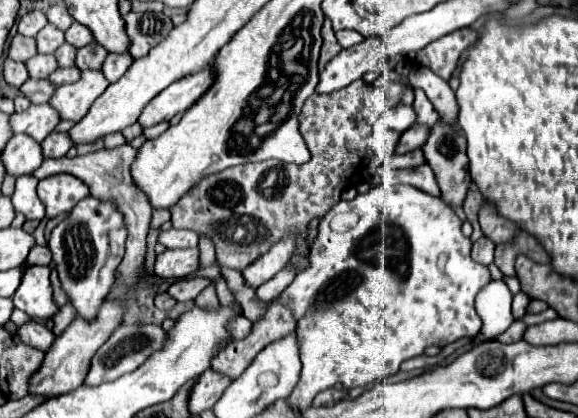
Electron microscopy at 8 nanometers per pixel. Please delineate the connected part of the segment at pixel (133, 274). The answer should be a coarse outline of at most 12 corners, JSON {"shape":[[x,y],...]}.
{"shape":[[129,144],[75,158],[45,158],[37,180],[69,172],[113,200],[129,230],[115,298],[143,282],[151,204],[131,182]]}

